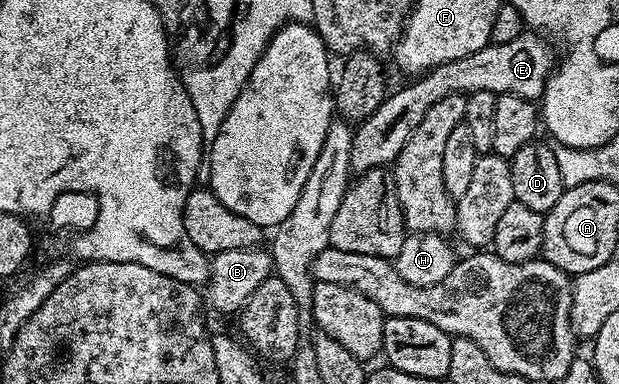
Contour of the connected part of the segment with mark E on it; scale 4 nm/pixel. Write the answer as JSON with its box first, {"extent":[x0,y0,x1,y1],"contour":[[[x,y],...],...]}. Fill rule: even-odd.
{"extent":[350,34,554,174],"contour":[[[521,34],[518,38],[514,38],[514,42],[505,44],[489,42],[482,50],[478,50],[466,58],[437,64],[435,68],[417,75],[413,79],[416,80],[413,84],[408,84],[405,88],[398,89],[397,92],[389,91],[378,106],[378,110],[374,110],[374,114],[359,121],[358,127],[355,129],[350,146],[351,171],[359,174],[371,168],[383,168],[391,165],[398,158],[402,146],[406,146],[410,134],[414,134],[414,130],[418,130],[418,122],[422,122],[422,118],[426,118],[426,110],[430,110],[430,106],[434,106],[434,102],[442,102],[442,98],[447,96],[459,96],[476,91],[492,91],[506,96],[521,96],[533,102],[539,101],[543,97],[544,87],[554,67],[554,56],[552,60],[552,52],[548,47],[550,47],[549,41],[536,34]]]}

